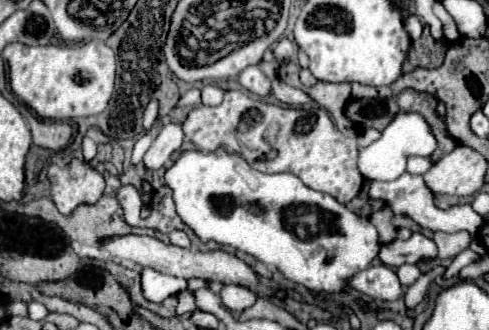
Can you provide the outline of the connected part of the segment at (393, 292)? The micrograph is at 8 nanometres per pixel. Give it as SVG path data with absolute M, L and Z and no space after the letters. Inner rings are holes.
M371 265L365 271L359 271L347 281L349 287L369 295L371 299L385 299L385 301L395 301L401 297L401 283L395 275L393 269L385 265Z

